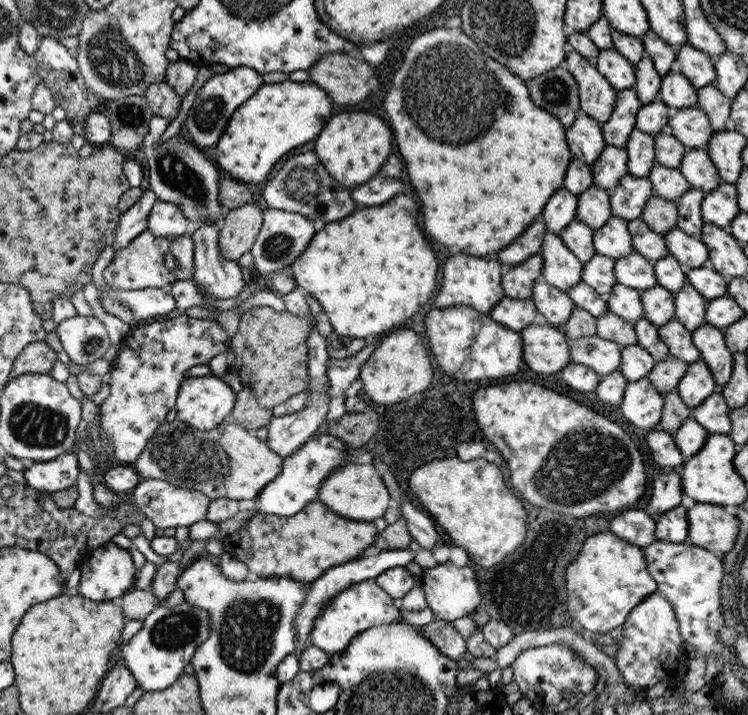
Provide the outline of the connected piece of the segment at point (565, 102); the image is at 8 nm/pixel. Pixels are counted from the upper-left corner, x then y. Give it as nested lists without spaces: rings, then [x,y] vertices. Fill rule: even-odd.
[[[563,65],[524,80],[524,83],[533,104],[555,116],[566,129],[583,114],[579,108],[577,83]]]

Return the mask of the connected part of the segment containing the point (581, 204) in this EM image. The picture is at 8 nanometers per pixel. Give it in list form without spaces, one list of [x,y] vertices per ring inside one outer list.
[[[592,185],[576,197],[576,219],[592,230],[602,228],[612,218],[609,191]]]

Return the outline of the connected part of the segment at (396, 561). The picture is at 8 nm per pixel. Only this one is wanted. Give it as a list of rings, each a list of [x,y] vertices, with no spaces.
[[[408,549],[383,550],[380,551],[379,554],[366,558],[358,557],[352,561],[345,562],[345,564],[339,564],[339,566],[335,566],[335,568],[329,568],[329,570],[325,570],[321,576],[314,578],[309,583],[309,589],[307,589],[307,595],[305,595],[301,607],[299,607],[299,613],[294,616],[292,621],[292,628],[296,633],[292,654],[299,656],[311,646],[310,633],[312,630],[312,622],[317,619],[318,613],[321,612],[321,608],[323,608],[337,592],[341,592],[341,590],[347,588],[349,584],[355,584],[355,582],[361,582],[361,580],[374,579],[377,574],[389,568],[404,567],[409,561],[413,561],[413,556],[413,552]]]

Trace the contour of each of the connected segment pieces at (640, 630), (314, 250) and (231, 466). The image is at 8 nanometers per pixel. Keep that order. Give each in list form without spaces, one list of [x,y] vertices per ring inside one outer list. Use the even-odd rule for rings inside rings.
[[[653,590],[631,608],[622,626],[622,638],[618,642],[614,662],[623,682],[635,690],[647,691],[661,684],[669,688],[669,693],[675,692],[685,674],[688,658],[672,604],[659,591]]]
[[[397,194],[393,200],[389,200],[389,204],[355,210],[339,222],[325,224],[325,228],[309,240],[307,248],[288,265],[285,272],[293,278],[295,286],[301,286],[317,300],[321,312],[331,322],[332,331],[351,338],[375,338],[373,334],[385,332],[413,316],[423,304],[427,304],[437,288],[439,264],[419,230],[417,216],[417,204],[403,194]]]
[[[175,418],[169,423],[164,422],[157,427],[131,466],[137,472],[139,479],[163,480],[163,482],[179,488],[199,490],[210,500],[217,498],[253,500],[261,492],[261,488],[270,484],[281,472],[282,459],[281,456],[269,449],[264,440],[257,438],[253,431],[244,429],[230,418],[208,431],[194,429]]]

